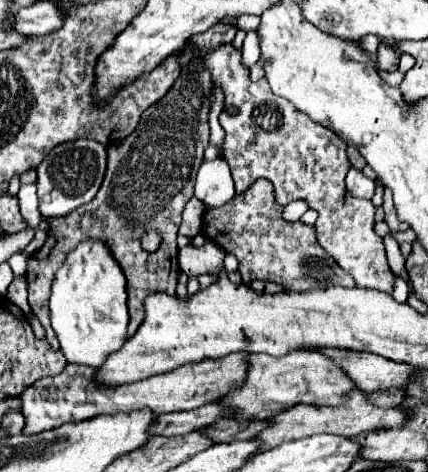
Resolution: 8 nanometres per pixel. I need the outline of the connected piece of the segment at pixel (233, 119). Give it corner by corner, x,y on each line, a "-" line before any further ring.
233,43
209,49
207,55
197,55
185,47
179,55
179,65
185,69
191,61
201,61
211,73
213,87
221,89
225,95
219,123
227,133
223,157
231,167
235,185
251,185
259,177
265,177
275,185
279,205
285,207
295,199
305,199
309,207
319,213
315,223
319,245
355,279
355,285
391,293
393,271
385,257
383,239
373,231
373,203
353,198
348,192
348,204
345,204
345,177
351,167
345,141
327,127
321,127
321,123
313,123
309,117
301,115
287,99
273,95
267,79
251,81
249,67
241,61
241,49
235,49

